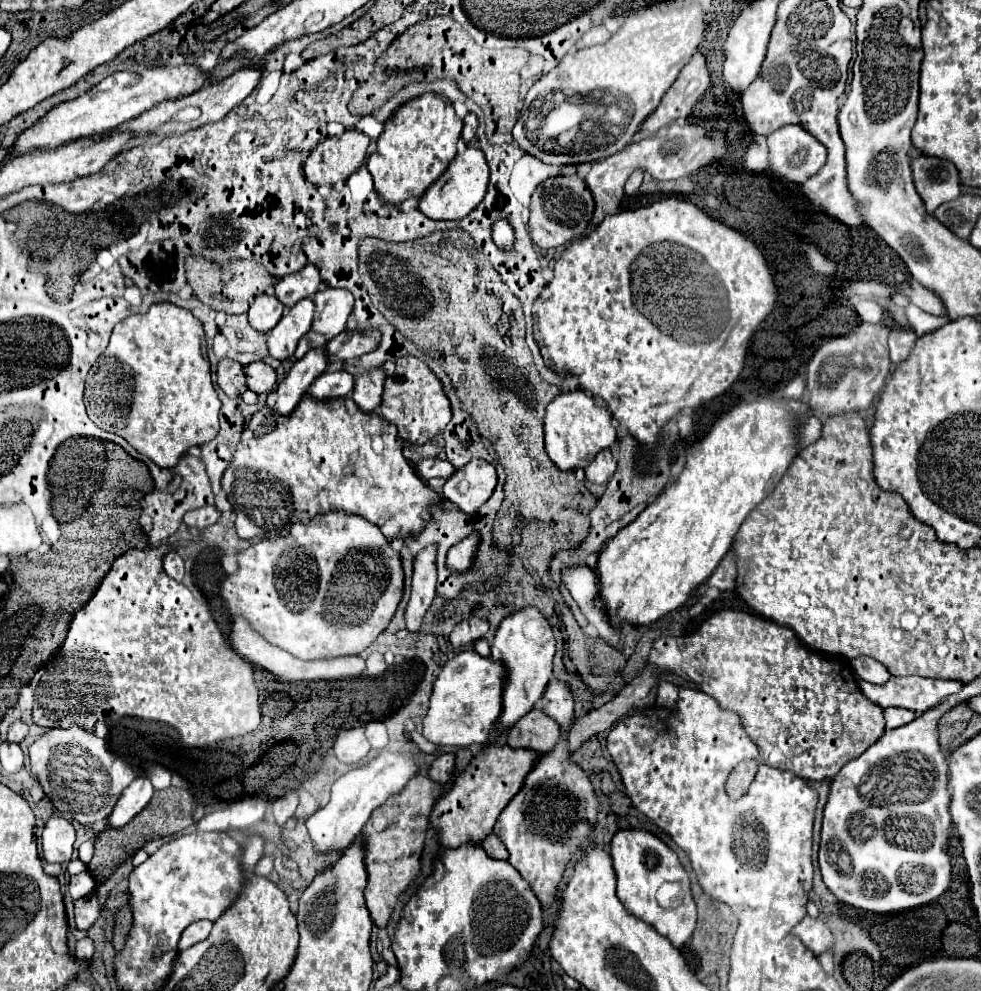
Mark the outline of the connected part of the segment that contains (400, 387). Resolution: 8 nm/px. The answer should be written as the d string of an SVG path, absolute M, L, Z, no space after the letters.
M407 356L397 360L393 376L387 376L385 380L379 414L397 426L401 440L421 446L445 430L451 420L451 404L443 392L443 384L431 372L431 368L423 360Z

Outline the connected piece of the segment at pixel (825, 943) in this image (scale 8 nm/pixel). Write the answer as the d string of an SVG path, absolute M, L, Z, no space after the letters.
M805 916L795 928L793 932L801 938L801 942L817 956L823 950L827 950L833 944L833 934L831 930L825 926L825 922L821 922L819 918L811 918Z

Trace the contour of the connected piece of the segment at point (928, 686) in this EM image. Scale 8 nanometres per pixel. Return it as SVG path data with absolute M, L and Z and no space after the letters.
M891 676L889 682L881 686L875 686L863 680L857 680L857 682L863 694L877 706L907 708L907 710L913 710L915 714L927 712L929 708L943 702L949 694L955 694L959 688L963 688L961 682L931 680L931 678L919 678L919 676L905 676L905 678Z

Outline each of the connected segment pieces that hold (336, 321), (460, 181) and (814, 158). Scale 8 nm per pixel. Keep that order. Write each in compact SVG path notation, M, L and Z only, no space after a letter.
M343 288L319 290L315 296L315 318L311 330L333 338L345 330L347 316L353 310L353 294Z
M469 146L453 158L451 166L447 166L441 178L435 180L435 186L429 186L427 194L419 198L419 210L431 220L461 220L483 200L487 186L489 186L489 166L485 154L479 148Z
M783 126L767 136L770 170L785 180L803 184L825 164L827 148L801 126Z

